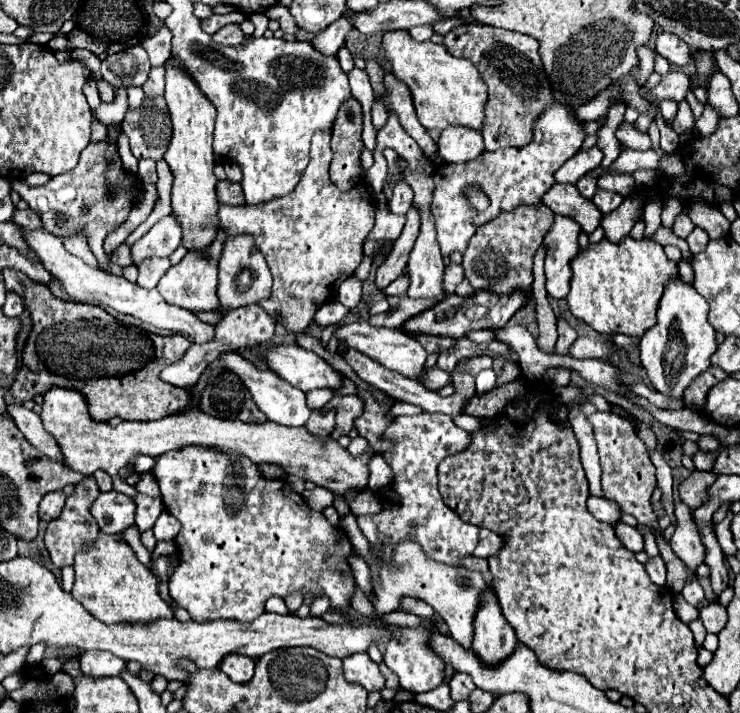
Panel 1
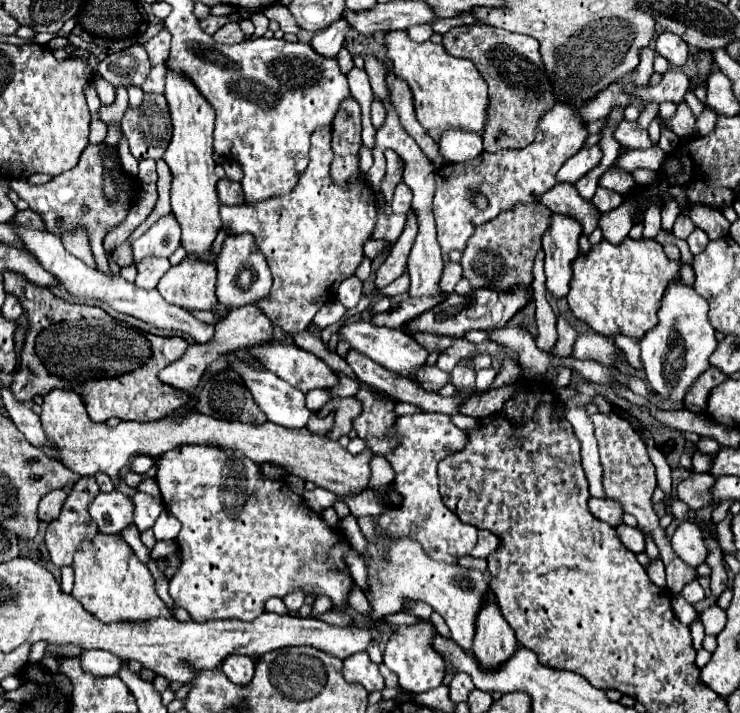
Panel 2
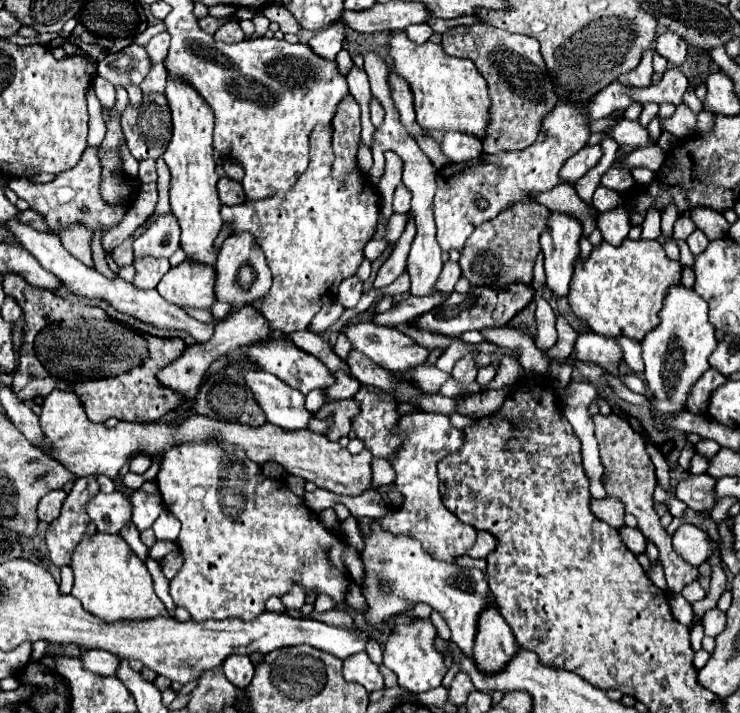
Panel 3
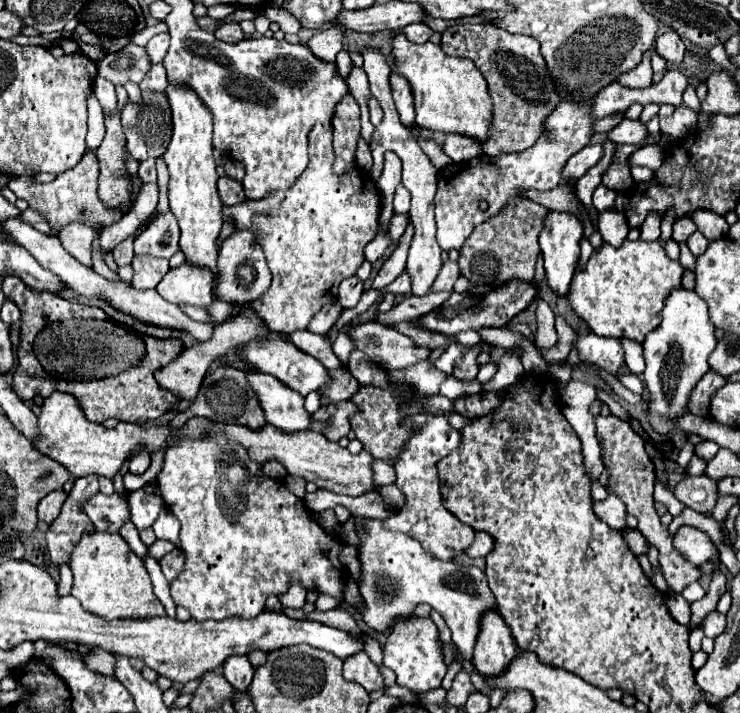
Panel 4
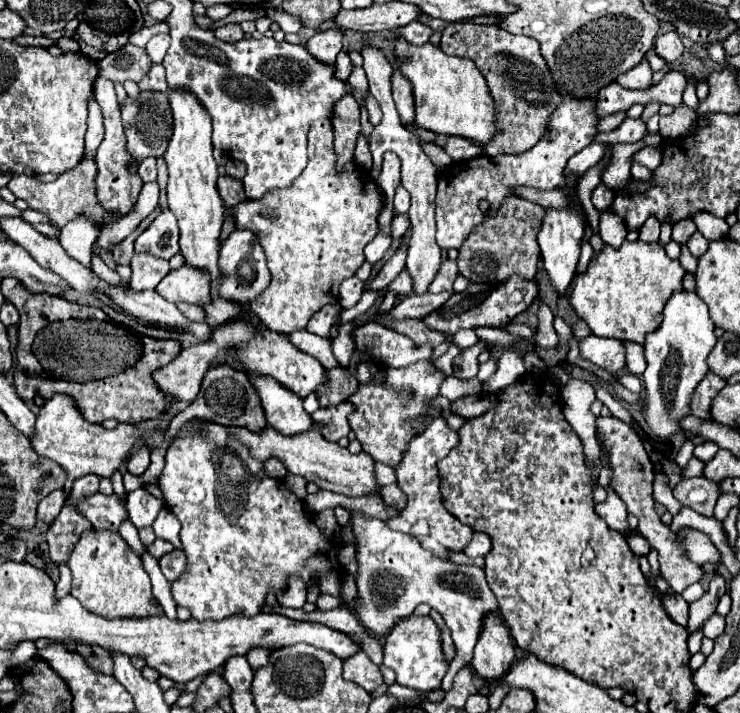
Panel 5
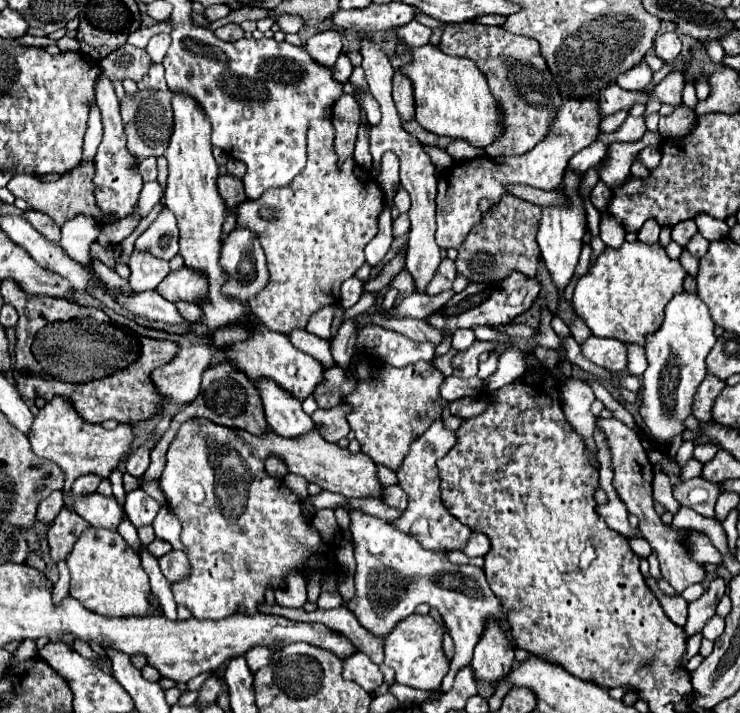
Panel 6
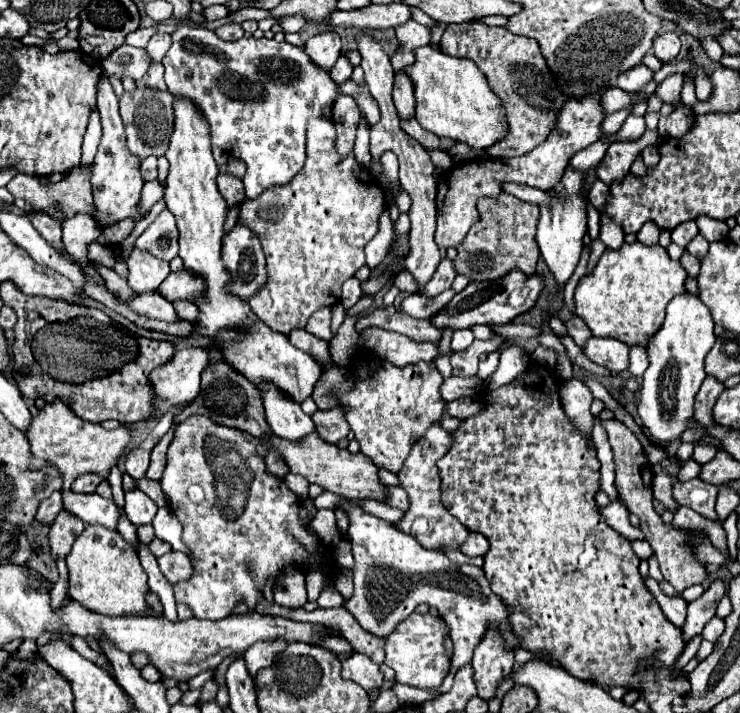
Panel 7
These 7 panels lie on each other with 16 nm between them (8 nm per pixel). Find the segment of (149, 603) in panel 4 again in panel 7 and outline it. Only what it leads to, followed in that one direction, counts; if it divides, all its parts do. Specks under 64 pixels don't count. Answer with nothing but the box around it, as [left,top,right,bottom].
[66,524,148,616]

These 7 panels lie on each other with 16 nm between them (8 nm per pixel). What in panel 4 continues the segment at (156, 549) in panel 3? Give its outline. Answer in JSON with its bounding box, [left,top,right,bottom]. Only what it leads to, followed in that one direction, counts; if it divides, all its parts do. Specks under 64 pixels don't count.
[148,539,176,561]

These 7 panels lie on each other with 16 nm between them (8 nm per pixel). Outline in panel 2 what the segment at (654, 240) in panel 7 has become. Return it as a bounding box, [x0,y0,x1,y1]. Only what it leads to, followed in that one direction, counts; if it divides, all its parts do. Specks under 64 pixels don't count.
[642,208,660,240]

